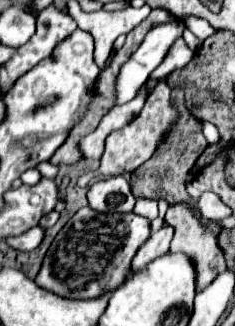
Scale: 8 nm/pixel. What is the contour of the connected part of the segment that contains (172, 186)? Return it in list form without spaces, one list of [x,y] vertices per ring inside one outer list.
[[[173,89],[173,103],[175,107],[179,109],[181,117],[179,117],[179,123],[175,125],[175,131],[171,131],[171,135],[167,135],[165,143],[159,145],[159,151],[155,151],[155,155],[143,163],[139,169],[135,169],[131,173],[131,191],[135,197],[149,197],[149,199],[165,199],[169,205],[181,201],[187,197],[187,191],[185,191],[185,177],[187,173],[193,169],[197,157],[207,149],[207,141],[203,137],[203,127],[201,127],[201,121],[195,119],[187,107],[185,107],[185,99],[183,99],[183,89]]]

